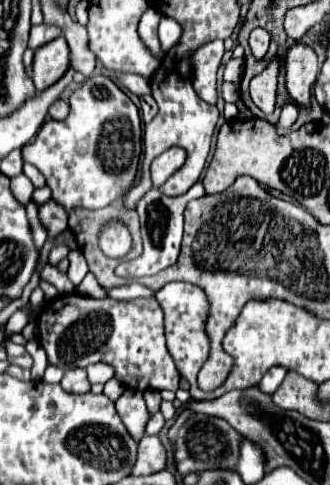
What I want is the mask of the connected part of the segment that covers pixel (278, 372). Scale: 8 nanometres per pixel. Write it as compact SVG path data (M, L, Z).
M274 366L274 368L270 368L270 370L264 374L264 378L260 380L260 390L272 394L272 392L282 384L284 374L286 374L286 370L284 370L282 366Z

